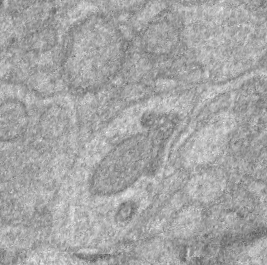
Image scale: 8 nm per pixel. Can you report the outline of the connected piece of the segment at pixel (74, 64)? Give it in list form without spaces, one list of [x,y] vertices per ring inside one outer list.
[[[91,19],[74,34],[69,46],[66,69],[73,85],[86,88],[101,82],[113,72],[121,53],[120,39],[114,30],[101,19]]]

